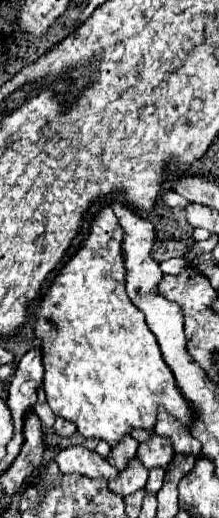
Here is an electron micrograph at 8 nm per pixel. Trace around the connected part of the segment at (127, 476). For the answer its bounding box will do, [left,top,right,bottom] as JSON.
[110,460,148,496]

